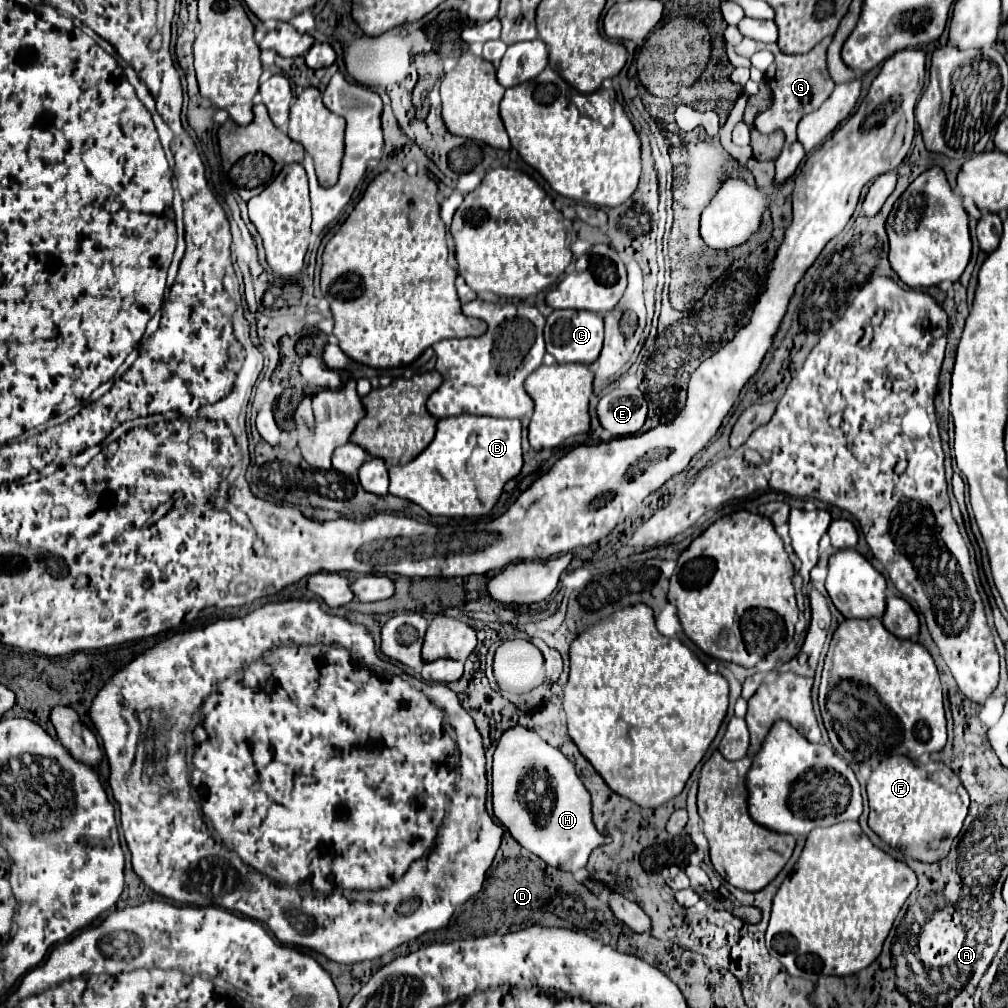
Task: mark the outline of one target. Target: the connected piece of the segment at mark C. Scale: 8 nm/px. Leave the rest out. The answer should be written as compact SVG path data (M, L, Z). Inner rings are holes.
M552 311L550 317L546 319L546 329L544 329L544 339L546 339L546 351L554 355L556 363L584 363L590 365L596 361L602 349L602 339L604 339L604 325L602 317L590 311Z

